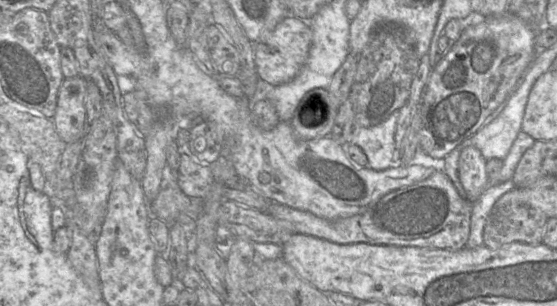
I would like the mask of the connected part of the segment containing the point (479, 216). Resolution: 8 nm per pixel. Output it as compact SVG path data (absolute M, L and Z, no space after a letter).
M511 180L489 185L481 196L472 203L472 214L470 223L470 235L466 247L475 249L484 245L483 231L487 217L494 204L506 193L516 188Z

